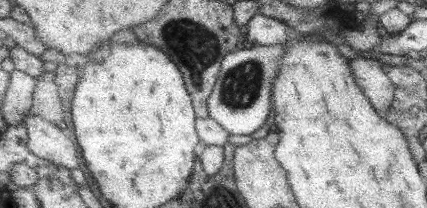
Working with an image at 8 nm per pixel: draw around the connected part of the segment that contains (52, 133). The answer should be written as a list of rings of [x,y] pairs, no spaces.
[[[28,114],[24,120],[28,130],[31,152],[40,159],[63,164],[65,168],[79,168],[81,156],[77,146],[68,138],[68,133],[42,116]]]

